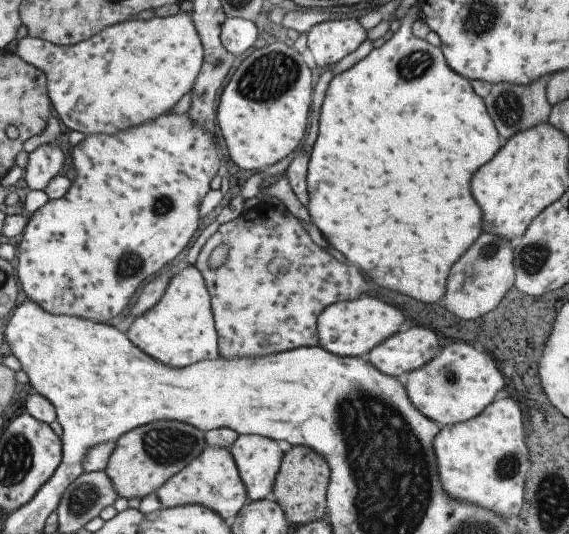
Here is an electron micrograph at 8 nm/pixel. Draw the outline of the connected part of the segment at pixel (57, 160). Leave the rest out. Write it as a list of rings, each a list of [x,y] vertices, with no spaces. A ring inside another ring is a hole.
[[[58,143],[37,146],[27,154],[23,169],[26,186],[39,192],[55,177],[63,167],[65,157]]]

